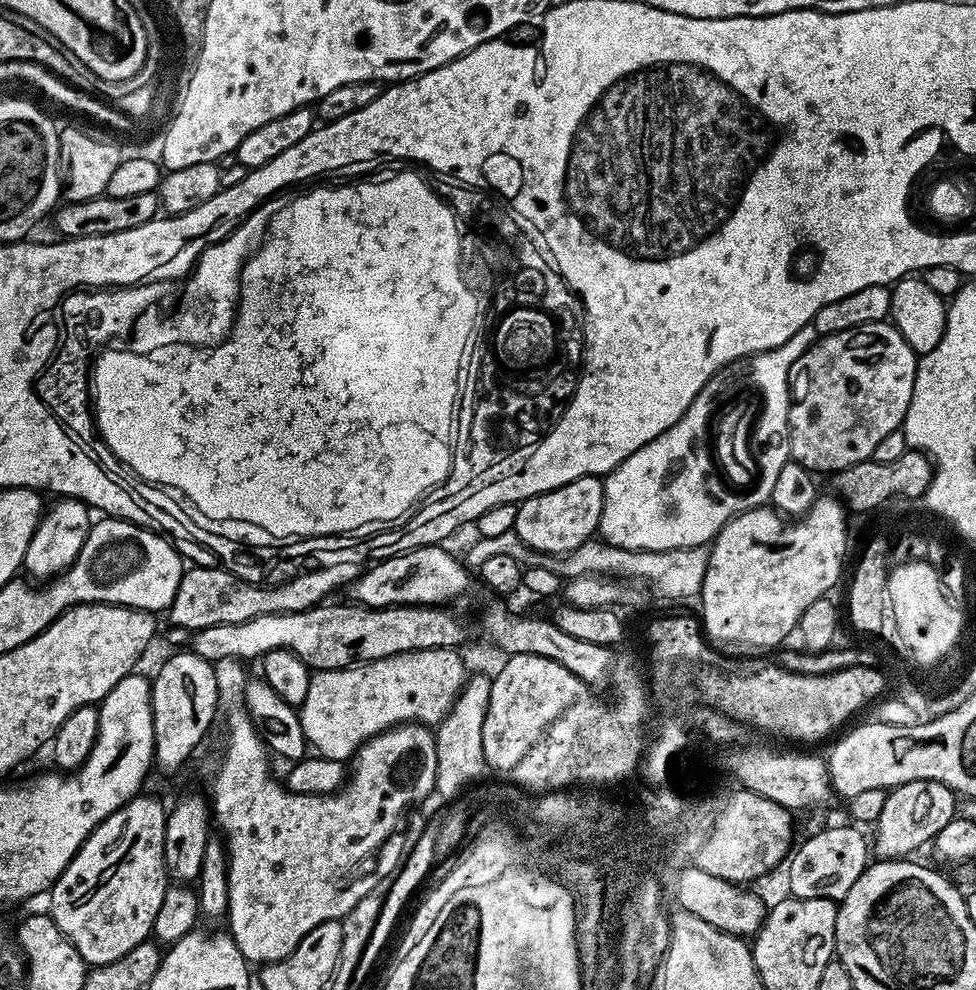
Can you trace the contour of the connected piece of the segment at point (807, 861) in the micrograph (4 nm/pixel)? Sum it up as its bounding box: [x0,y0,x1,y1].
[786,827,870,902]

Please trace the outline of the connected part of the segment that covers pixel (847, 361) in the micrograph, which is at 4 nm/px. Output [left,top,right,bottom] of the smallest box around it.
[788,323,917,474]

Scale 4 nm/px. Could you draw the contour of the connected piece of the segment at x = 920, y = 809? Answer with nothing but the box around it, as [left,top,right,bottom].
[872,780,958,859]

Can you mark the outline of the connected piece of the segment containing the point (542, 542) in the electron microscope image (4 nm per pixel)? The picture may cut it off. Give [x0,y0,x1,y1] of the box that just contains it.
[515,476,604,557]

